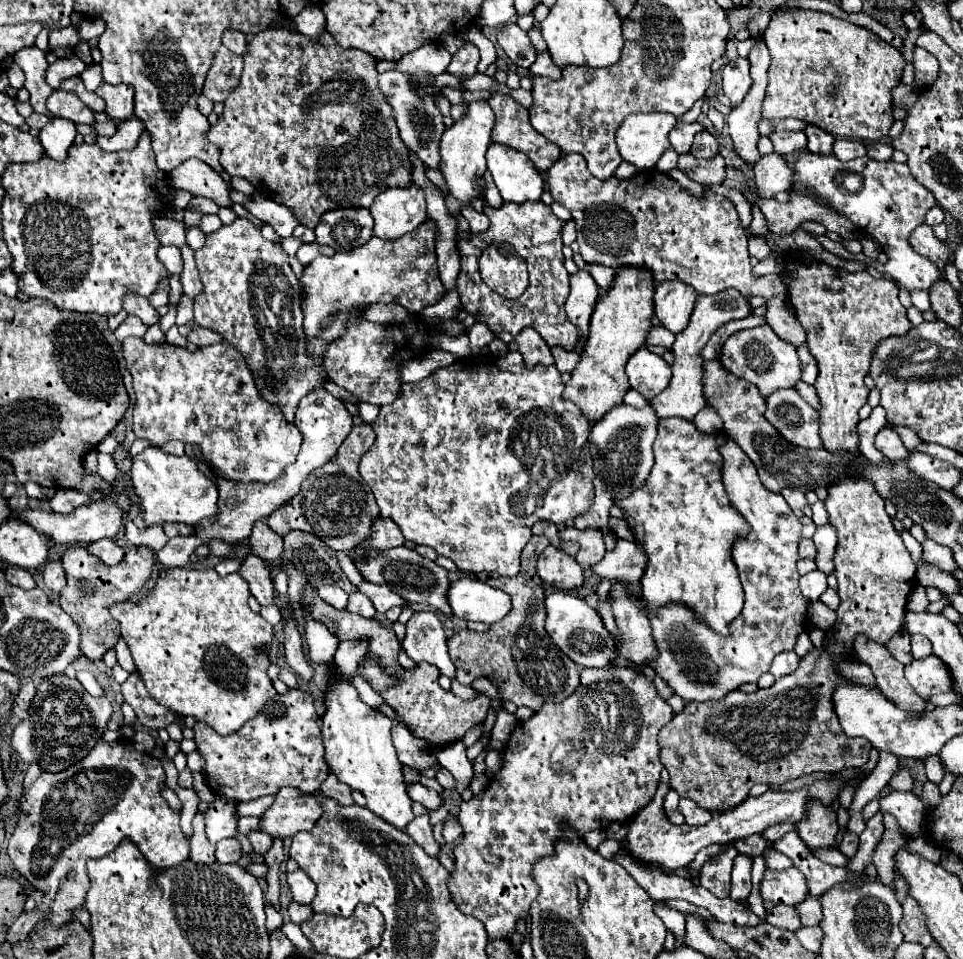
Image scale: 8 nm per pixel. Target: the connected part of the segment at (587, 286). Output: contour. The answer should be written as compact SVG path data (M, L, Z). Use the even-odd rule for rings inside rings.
M580 269L576 275L570 275L570 297L566 299L566 315L570 323L574 323L580 331L580 339L576 345L578 353L582 353L584 349L590 315L594 311L596 299L598 299L598 285L594 283L594 279L586 269Z

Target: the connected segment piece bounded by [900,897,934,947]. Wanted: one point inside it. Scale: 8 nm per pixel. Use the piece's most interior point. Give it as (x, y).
(914, 929)

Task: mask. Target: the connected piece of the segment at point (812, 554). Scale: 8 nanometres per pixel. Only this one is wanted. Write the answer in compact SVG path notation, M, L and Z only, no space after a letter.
M800 539L800 557L804 559L816 559L818 551L814 547L814 541L812 539Z

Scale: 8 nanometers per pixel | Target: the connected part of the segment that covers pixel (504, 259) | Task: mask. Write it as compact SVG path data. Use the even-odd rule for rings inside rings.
M506 243L486 247L480 257L482 281L508 299L520 297L528 287L528 269L520 255Z

